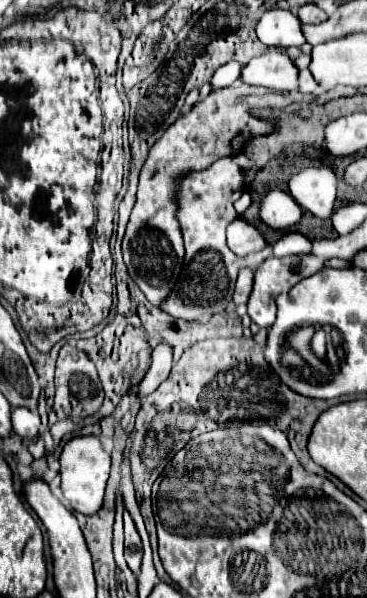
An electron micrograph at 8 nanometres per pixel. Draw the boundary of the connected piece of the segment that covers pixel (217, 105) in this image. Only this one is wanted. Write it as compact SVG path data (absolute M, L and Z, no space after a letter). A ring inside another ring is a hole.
M244 83L219 88L209 92L205 100L199 100L195 106L191 106L189 112L181 114L179 120L175 120L167 128L167 132L151 146L149 156L139 174L137 202L131 212L127 232L123 236L123 260L129 270L129 276L153 306L159 306L159 300L163 300L173 288L181 272L185 254L179 224L175 220L175 178L191 170L209 168L215 160L223 156L237 154L253 136L271 134L273 124L249 116L251 108L283 108L299 100L313 100L313 96L303 96L297 92L273 92ZM153 236L155 240L159 240L161 236L167 238L171 250L151 250Z

